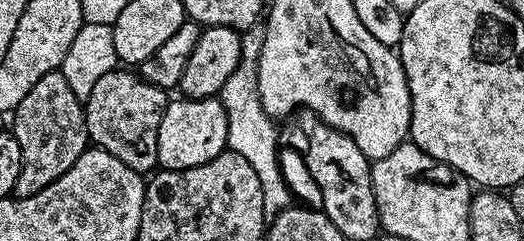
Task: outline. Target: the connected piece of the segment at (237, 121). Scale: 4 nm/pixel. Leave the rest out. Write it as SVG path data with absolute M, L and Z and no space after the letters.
M262 27L246 29L242 33L243 46L241 62L237 62L237 70L229 74L229 82L225 82L221 99L227 111L227 148L241 154L257 170L257 178L261 178L263 187L263 210L268 217L275 216L281 210L292 207L291 192L283 181L283 172L279 169L279 152L275 149L276 121L263 109L257 86L257 72L263 46Z

